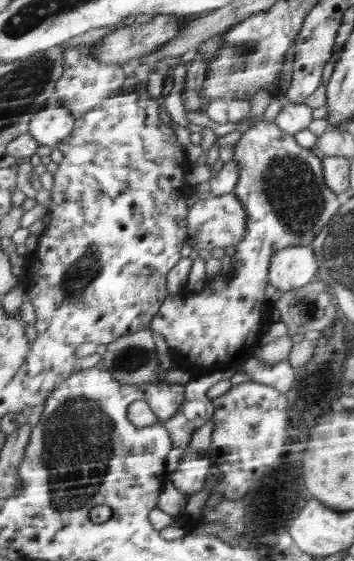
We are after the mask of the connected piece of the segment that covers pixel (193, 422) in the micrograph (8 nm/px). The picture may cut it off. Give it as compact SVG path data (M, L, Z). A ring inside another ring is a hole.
M231 368L231 370L211 372L210 374L195 377L189 384L186 384L187 400L181 411L181 418L166 422L166 427L170 430L171 436L174 437L174 448L190 448L195 433L202 426L205 426L209 419L213 419L216 414L216 406L214 400L209 398L209 390L213 386L217 386L219 382L223 382L223 380L232 379L238 371L236 368Z

